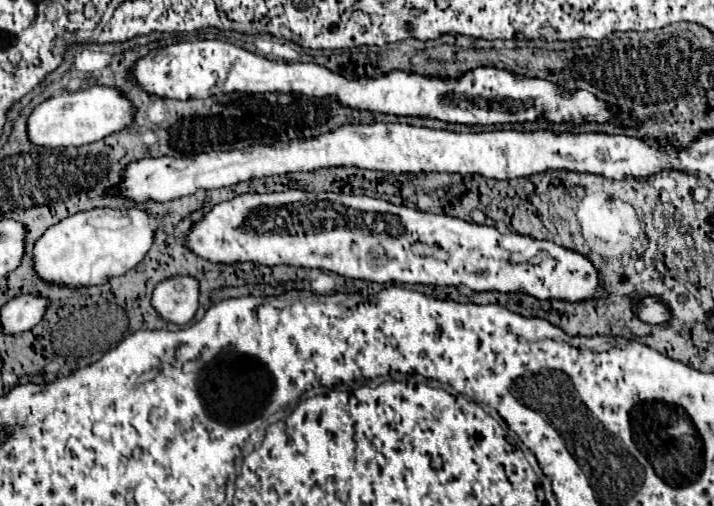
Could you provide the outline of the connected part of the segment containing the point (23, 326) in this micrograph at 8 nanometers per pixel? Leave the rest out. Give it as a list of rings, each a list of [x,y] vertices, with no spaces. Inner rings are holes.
[[[31,294],[9,300],[1,308],[3,334],[15,336],[15,334],[31,330],[43,318],[43,308],[47,308],[47,300],[39,296],[31,296]]]

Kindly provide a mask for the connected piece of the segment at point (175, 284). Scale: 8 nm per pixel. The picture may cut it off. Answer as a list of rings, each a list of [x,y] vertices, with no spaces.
[[[177,276],[163,280],[151,296],[151,306],[171,324],[187,324],[193,320],[199,306],[199,286],[191,276]]]

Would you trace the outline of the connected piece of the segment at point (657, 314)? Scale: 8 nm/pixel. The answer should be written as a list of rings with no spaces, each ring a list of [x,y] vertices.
[[[641,298],[639,304],[635,306],[635,312],[647,324],[661,324],[661,322],[667,322],[671,318],[667,306],[661,300],[643,300]]]

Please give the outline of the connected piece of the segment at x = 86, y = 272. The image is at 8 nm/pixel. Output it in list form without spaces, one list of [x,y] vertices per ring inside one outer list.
[[[93,208],[73,214],[51,228],[33,246],[33,270],[45,284],[67,288],[101,286],[113,276],[121,276],[135,268],[153,244],[153,228],[147,212]]]

